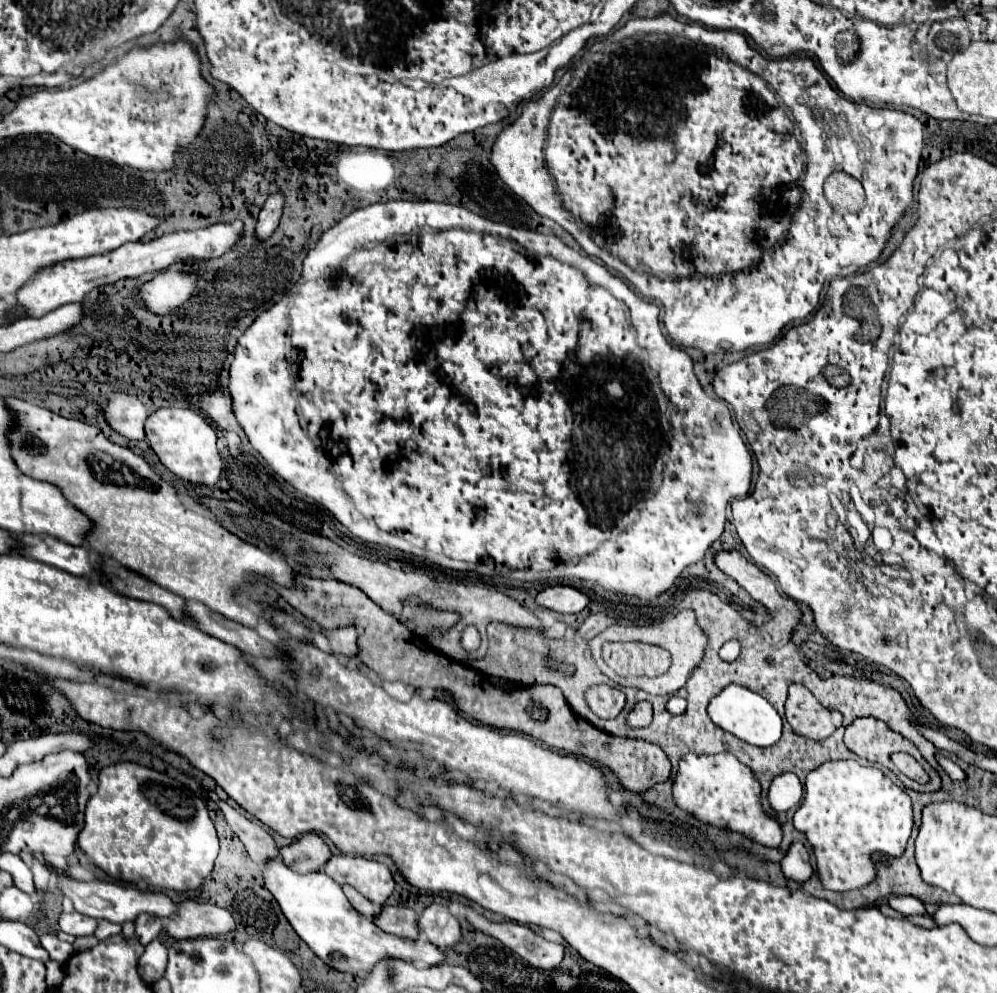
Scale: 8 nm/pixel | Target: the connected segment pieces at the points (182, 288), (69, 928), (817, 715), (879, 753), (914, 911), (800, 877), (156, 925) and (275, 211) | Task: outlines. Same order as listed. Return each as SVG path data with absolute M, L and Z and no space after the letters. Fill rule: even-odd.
M165 271L139 289L145 305L159 315L175 313L191 295L197 285L197 275Z
M73 911L73 913L61 913L59 927L61 927L61 931L65 931L69 935L87 937L87 935L95 933L97 921L93 921L93 917L85 917L85 915Z
M791 685L785 703L785 717L791 729L807 739L821 741L842 725L842 715L830 720L829 709L824 708L803 685Z
M859 717L851 725L847 725L845 745L859 757L889 769L889 755L895 751L905 751L919 757L917 747L911 747L911 743L903 735L891 731L881 719L875 717Z
M891 897L891 899L889 899L889 905L891 905L895 911L903 913L905 917L927 915L925 905L923 905L919 899L915 899L915 897Z
M793 841L787 849L787 855L781 859L781 869L785 873L787 879L793 879L793 881L807 881L809 875L811 875L811 865L809 865L809 853L805 849L803 843L799 841Z
M147 913L137 917L137 921L135 921L135 937L139 939L141 945L151 943L161 933L161 929L163 929L163 921L159 917L153 917Z
M271 195L269 201L263 205L261 213L259 213L259 221L255 227L255 235L257 239L267 239L275 233L277 225L279 225L279 217L281 217L281 209L283 209L283 195Z

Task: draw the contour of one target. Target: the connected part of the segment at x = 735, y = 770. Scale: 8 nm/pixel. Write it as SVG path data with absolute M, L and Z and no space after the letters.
M689 753L679 761L679 771L673 783L673 795L681 795L681 809L701 823L721 827L731 833L741 833L751 841L776 847L783 837L777 819L761 807L761 785L753 771L739 763L731 753L695 755Z

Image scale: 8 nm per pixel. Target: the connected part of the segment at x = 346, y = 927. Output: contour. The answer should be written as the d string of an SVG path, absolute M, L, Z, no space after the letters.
M269 861L263 867L263 877L267 889L277 899L295 933L311 947L311 951L321 961L337 971L367 977L369 969L373 969L377 961L383 961L383 957L397 957L421 967L431 967L445 959L445 955L425 939L413 941L383 933L369 917L361 917L361 913L357 913L353 905L349 905L341 887L325 873L299 875L285 867L281 861Z

